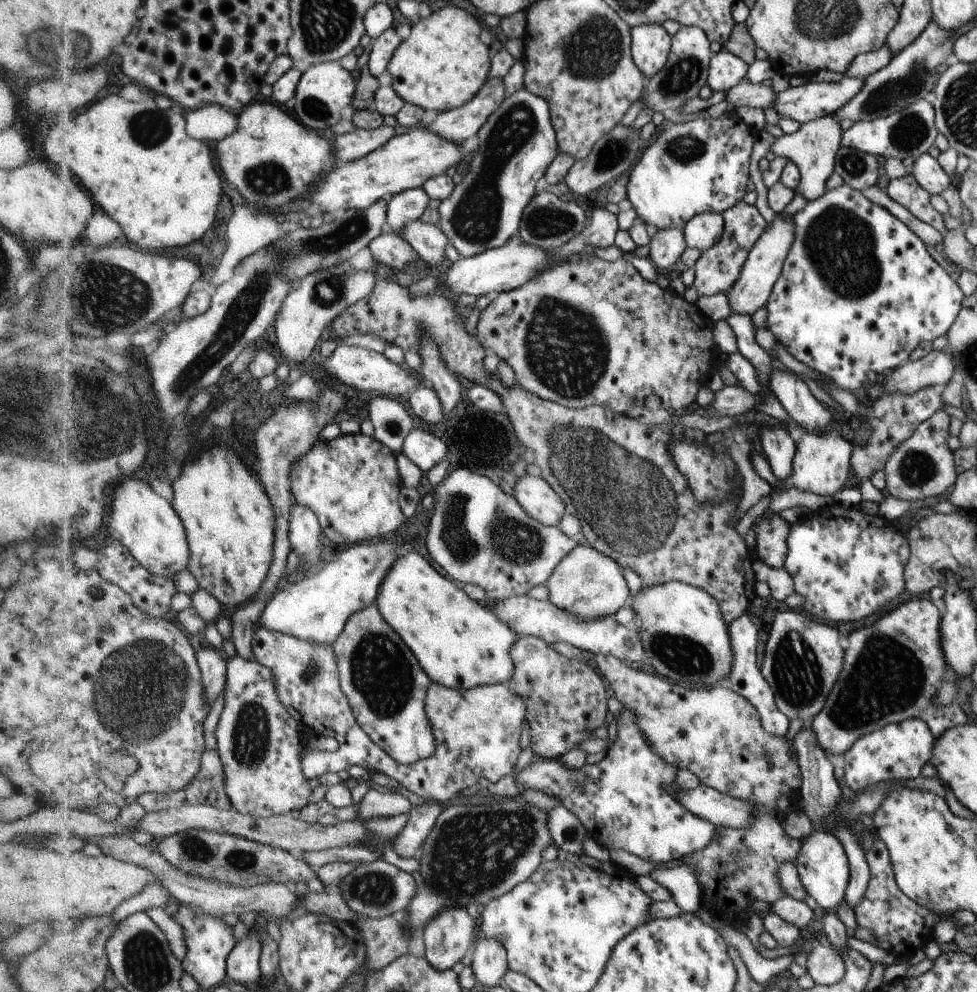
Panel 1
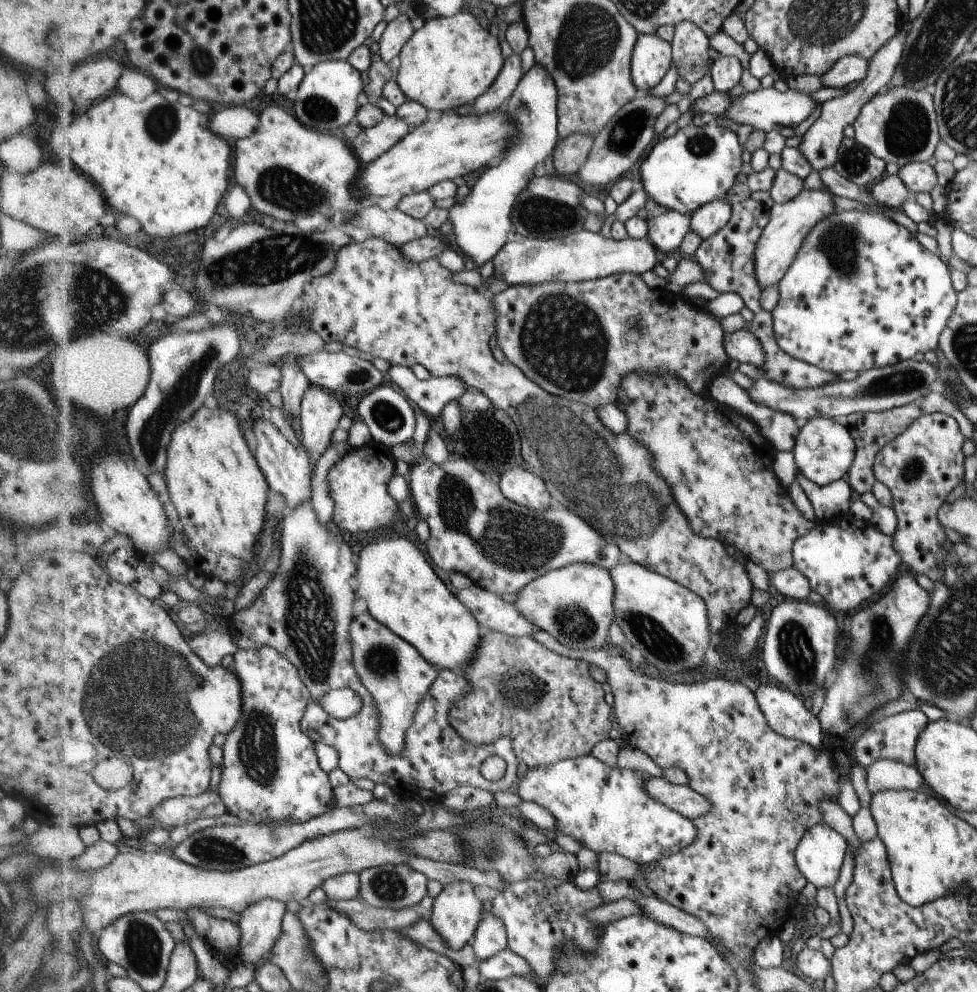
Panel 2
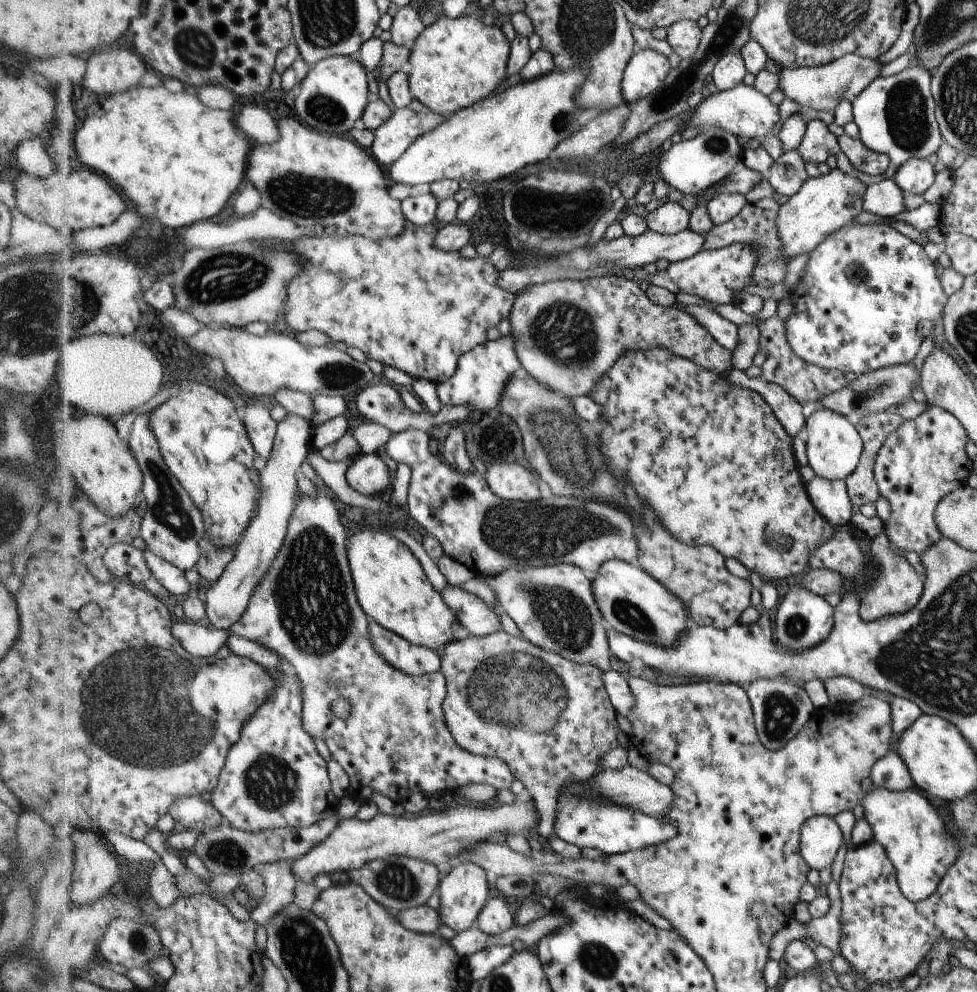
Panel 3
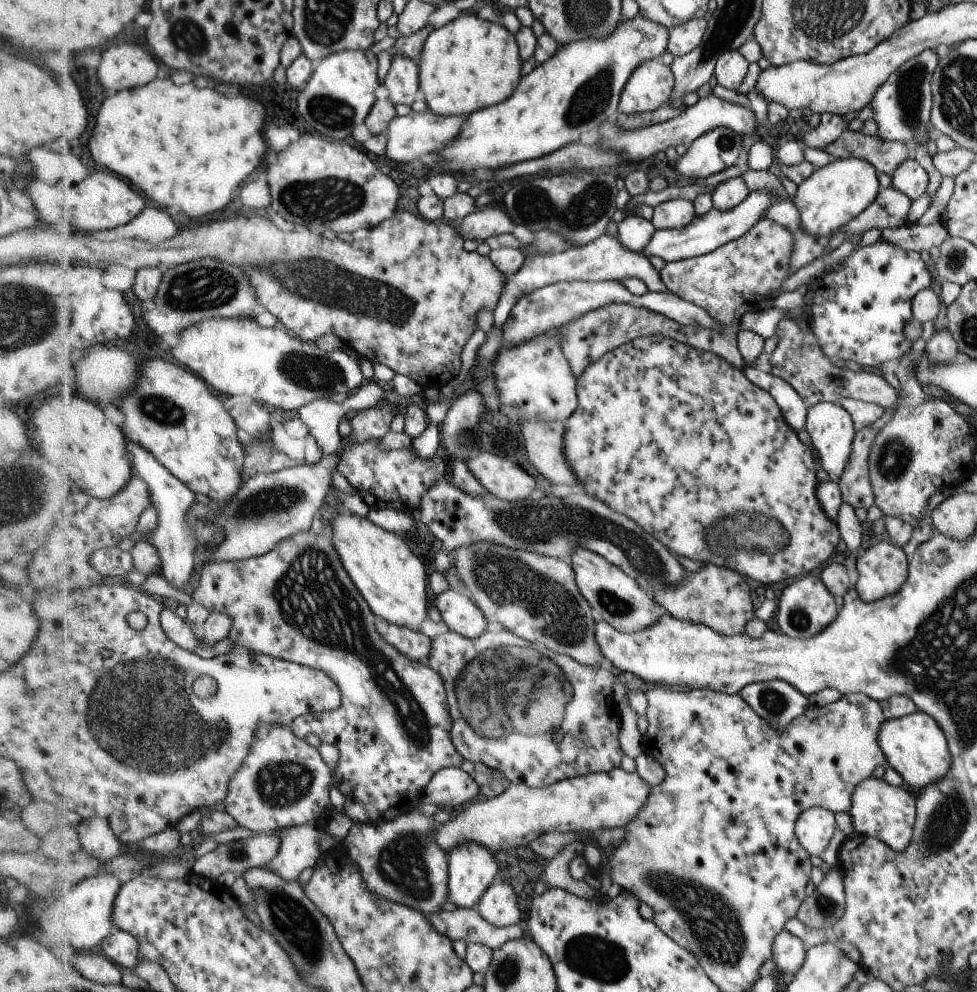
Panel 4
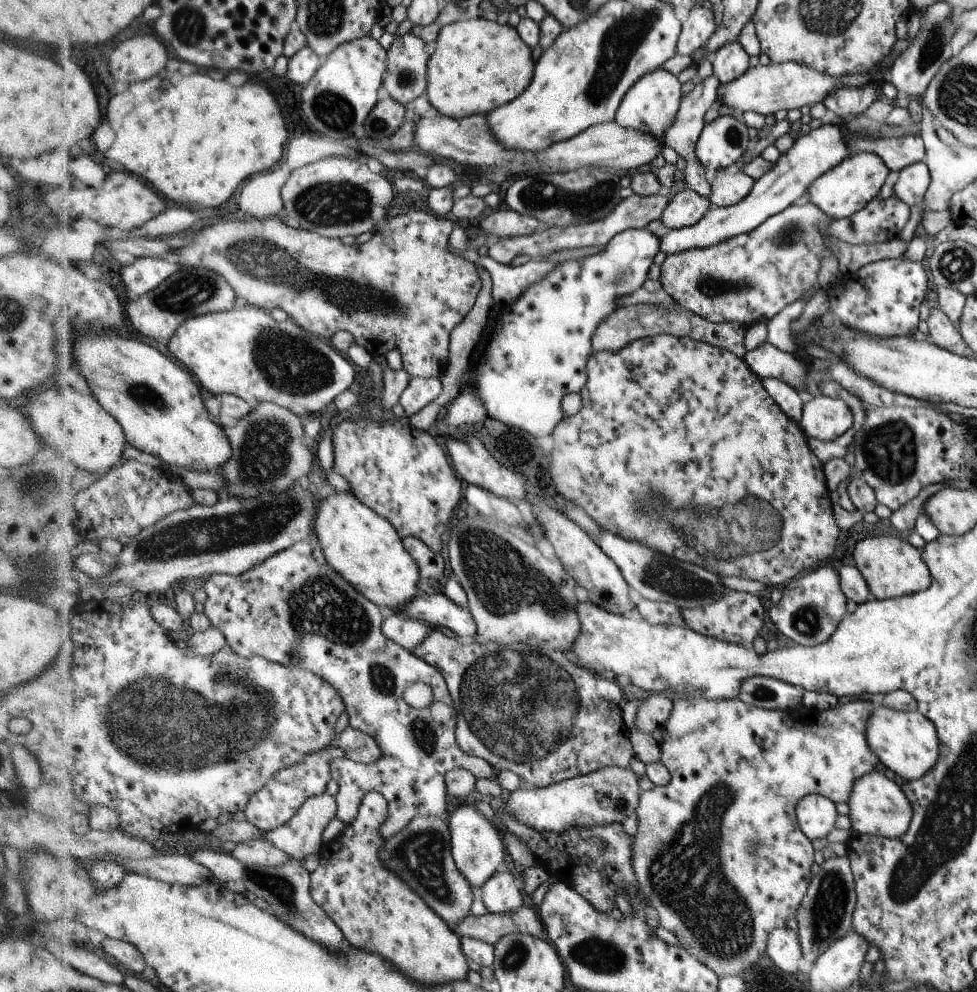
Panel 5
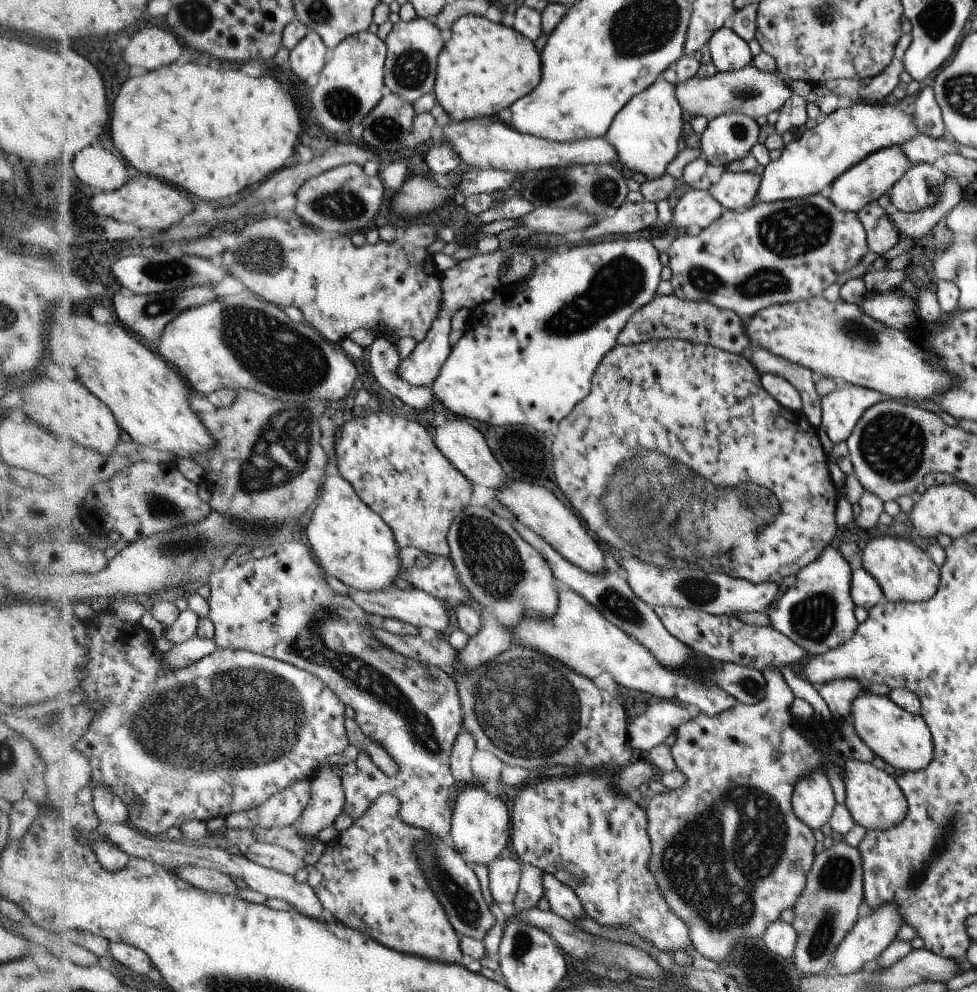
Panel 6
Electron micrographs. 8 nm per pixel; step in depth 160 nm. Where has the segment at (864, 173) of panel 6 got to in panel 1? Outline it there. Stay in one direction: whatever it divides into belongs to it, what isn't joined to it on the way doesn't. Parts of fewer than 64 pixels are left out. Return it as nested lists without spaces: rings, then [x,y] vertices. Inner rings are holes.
[[[778,213],[750,249],[738,280],[727,294],[732,313],[753,315],[758,308],[762,308],[770,300],[772,289],[782,276],[784,261],[787,260],[791,246],[795,242],[795,220],[793,218],[794,215],[784,218],[784,213]]]

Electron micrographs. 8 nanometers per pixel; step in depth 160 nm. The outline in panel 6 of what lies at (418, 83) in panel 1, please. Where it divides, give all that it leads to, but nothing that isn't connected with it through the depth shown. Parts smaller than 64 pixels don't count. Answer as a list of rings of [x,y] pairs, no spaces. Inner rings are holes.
[[[480,15],[461,16],[451,30],[452,36],[439,54],[433,91],[436,102],[452,121],[497,116],[500,110],[538,86],[543,76],[543,60],[532,39],[504,23],[494,23]]]

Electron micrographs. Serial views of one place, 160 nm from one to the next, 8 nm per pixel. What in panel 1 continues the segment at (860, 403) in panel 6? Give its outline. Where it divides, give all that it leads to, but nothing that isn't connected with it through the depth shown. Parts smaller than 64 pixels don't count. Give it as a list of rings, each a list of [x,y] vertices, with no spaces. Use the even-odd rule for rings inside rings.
[[[834,429],[825,433],[805,431],[800,438],[798,450],[794,456],[792,476],[783,480],[784,491],[795,487],[820,495],[835,495],[836,490],[840,490],[844,486],[844,480],[848,476],[851,465],[850,454],[854,452],[852,445],[849,440],[844,440]]]

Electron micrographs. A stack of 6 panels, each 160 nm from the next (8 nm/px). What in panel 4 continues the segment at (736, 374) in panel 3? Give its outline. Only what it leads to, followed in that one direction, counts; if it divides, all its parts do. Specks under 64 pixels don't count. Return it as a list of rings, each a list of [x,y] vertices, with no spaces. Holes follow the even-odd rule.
[[[746,365],[744,372],[756,386],[767,390],[779,403],[786,421],[796,430],[806,428],[808,406],[800,398],[799,391],[783,378]]]

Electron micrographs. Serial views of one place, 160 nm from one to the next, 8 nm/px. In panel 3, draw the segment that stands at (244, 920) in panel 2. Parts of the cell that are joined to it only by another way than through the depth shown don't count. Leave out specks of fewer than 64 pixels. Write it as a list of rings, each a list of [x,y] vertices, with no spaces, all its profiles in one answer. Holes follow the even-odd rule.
[[[292,859],[284,862],[266,862],[253,868],[256,873],[264,877],[267,889],[263,901],[257,908],[251,909],[250,914],[266,928],[278,911],[296,900],[298,879],[293,862]]]

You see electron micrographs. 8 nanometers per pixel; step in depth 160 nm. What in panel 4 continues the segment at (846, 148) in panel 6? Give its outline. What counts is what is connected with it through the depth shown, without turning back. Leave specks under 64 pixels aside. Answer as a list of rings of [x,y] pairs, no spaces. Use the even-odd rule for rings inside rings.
[[[757,190],[750,192],[738,206],[732,210],[721,211],[712,207],[705,215],[698,215],[690,225],[679,229],[656,229],[655,236],[648,243],[642,255],[646,258],[658,256],[667,263],[681,261],[716,250],[718,247],[744,236],[760,219],[772,205],[778,204],[781,200],[777,192],[771,190]]]

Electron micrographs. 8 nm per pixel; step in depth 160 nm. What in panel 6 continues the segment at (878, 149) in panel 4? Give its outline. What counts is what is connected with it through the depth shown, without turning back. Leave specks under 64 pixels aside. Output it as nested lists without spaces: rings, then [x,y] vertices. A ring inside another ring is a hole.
[[[946,134],[935,139],[928,135],[918,135],[906,141],[902,150],[907,154],[908,160],[917,165],[920,163],[933,163],[948,153],[955,153],[954,144],[946,139]]]

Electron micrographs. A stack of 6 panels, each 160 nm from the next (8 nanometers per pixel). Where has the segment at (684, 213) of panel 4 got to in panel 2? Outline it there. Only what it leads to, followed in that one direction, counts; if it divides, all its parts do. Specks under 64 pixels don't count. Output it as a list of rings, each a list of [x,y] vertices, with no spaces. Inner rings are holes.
[[[669,211],[646,221],[648,238],[665,256],[676,255],[676,250],[692,229],[691,216],[678,211]]]

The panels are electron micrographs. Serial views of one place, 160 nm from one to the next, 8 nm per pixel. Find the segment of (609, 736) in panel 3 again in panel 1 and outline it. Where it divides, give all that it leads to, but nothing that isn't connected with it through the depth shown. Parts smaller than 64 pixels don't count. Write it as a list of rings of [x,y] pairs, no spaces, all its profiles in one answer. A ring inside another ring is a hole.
[[[526,635],[516,640],[510,652],[514,660],[514,678],[506,682],[506,686],[515,691],[526,703],[525,720],[530,728],[531,748],[534,759],[560,759],[567,752],[576,749],[585,739],[592,738],[592,732],[606,724],[606,688],[604,680],[596,674],[596,670],[582,660],[569,659],[561,655],[544,639]]]

